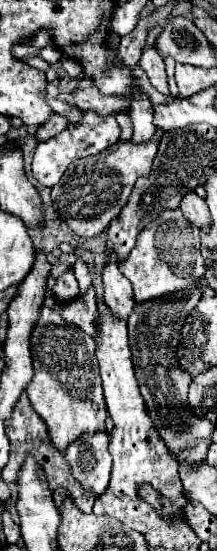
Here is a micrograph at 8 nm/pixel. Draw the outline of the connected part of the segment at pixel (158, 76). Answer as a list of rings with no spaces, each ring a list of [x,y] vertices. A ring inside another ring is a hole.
[[[148,47],[144,49],[138,65],[144,69],[144,73],[148,75],[150,83],[164,95],[170,95],[168,91],[168,83],[166,83],[166,71],[164,71],[164,61],[162,57],[158,55],[158,51],[154,47]]]

